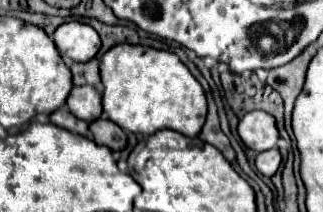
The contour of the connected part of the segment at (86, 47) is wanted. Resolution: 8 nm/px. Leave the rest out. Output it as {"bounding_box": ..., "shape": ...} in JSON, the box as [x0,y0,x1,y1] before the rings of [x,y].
{"bounding_box":[53,22,101,62],"shape":[[[83,22],[61,24],[53,34],[53,42],[61,54],[69,56],[75,62],[91,60],[101,46],[99,34]]]}

